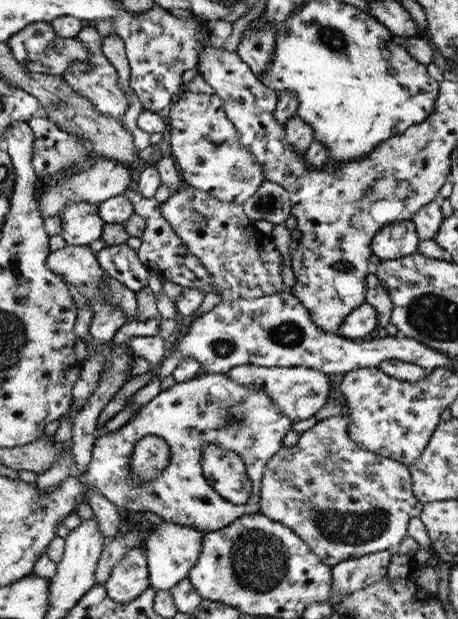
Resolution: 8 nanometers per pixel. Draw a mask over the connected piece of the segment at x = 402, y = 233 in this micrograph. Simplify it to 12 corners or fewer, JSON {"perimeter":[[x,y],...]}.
{"perimeter":[[412,220],[381,228],[372,252],[397,260],[419,250]]}

